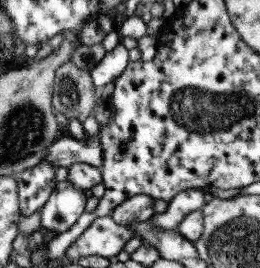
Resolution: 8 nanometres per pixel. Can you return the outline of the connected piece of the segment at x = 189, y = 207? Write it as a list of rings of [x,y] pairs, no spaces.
[[[201,189],[181,190],[170,200],[168,208],[164,212],[155,213],[150,221],[158,229],[174,230],[178,228],[180,221],[191,212],[200,210],[204,206],[204,192]]]

